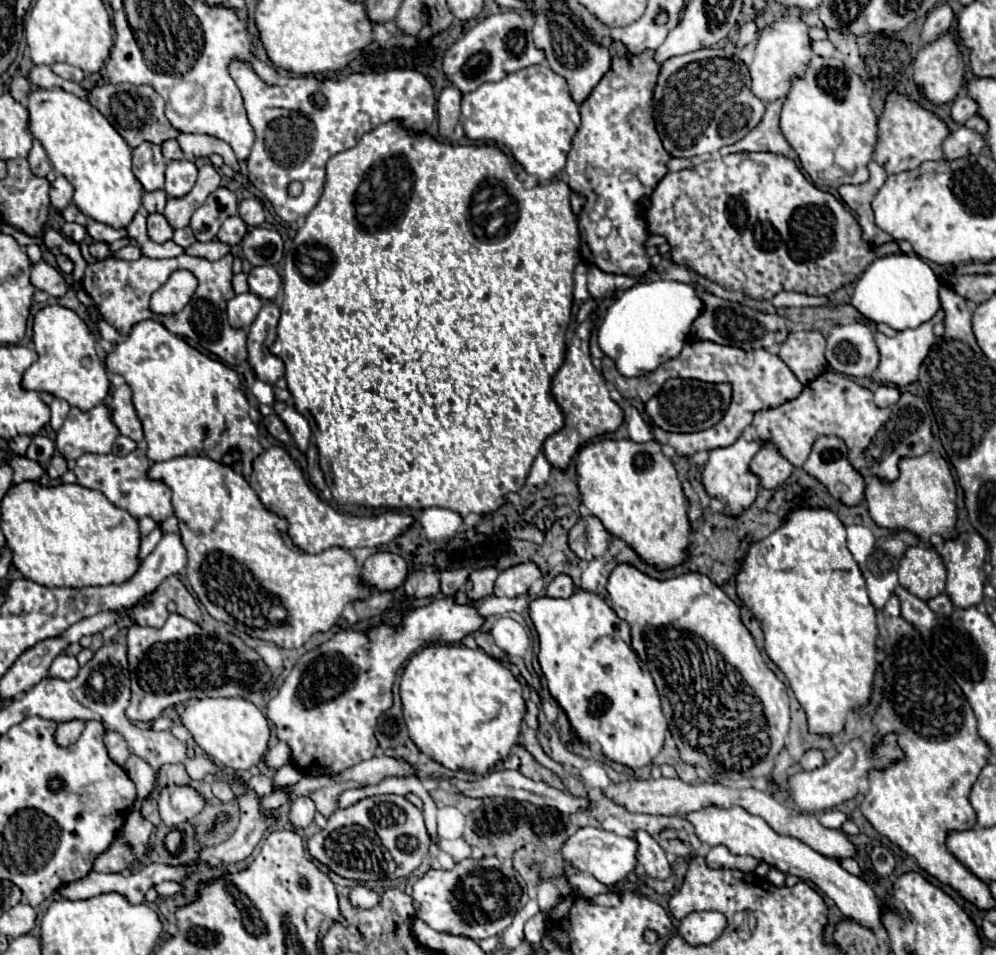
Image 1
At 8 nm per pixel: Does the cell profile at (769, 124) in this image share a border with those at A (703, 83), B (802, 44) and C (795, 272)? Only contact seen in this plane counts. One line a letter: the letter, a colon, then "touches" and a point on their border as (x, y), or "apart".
A: touches (746, 133)
B: touches (775, 100)
C: touches (754, 152)

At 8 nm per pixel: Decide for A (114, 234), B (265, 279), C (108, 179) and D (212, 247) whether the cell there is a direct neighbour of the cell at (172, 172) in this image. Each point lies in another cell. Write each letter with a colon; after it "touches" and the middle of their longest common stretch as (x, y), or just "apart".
A: apart
B: apart
C: apart
D: apart

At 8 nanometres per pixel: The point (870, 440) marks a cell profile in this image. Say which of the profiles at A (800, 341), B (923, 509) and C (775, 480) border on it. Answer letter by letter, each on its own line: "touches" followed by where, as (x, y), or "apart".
A: touches (816, 377)
B: touches (898, 467)
C: touches (779, 453)

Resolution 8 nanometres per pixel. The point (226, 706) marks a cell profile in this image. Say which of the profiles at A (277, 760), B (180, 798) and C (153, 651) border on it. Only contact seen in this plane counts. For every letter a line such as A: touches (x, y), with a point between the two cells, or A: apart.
A: touches (266, 751)
B: apart
C: touches (214, 697)

